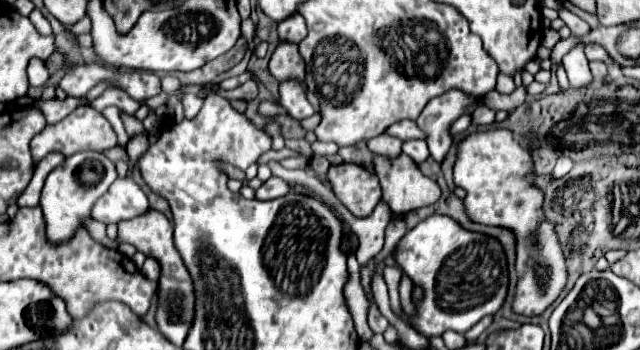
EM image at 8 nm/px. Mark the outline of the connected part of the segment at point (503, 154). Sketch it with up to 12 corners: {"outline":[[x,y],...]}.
{"outline":[[508,128],[458,142],[454,182],[476,222],[514,230],[514,312],[542,314],[566,264]]}

